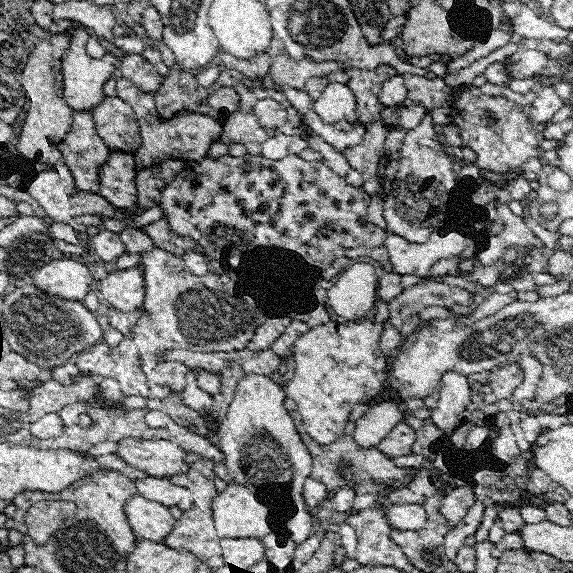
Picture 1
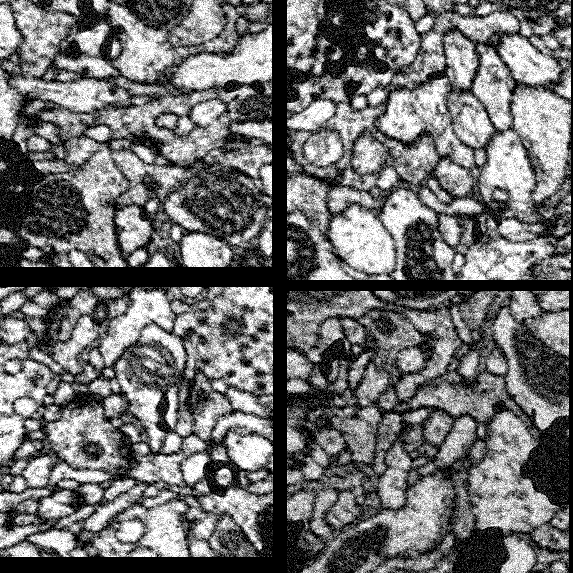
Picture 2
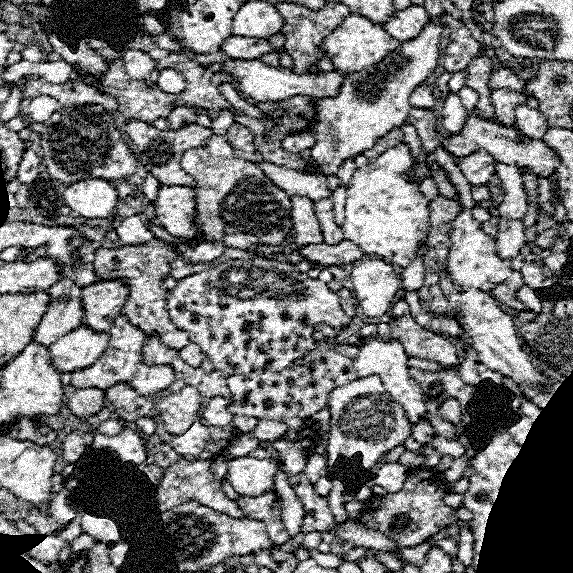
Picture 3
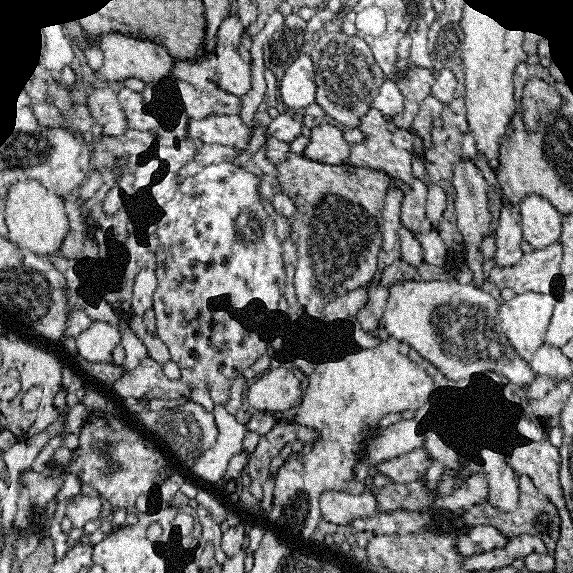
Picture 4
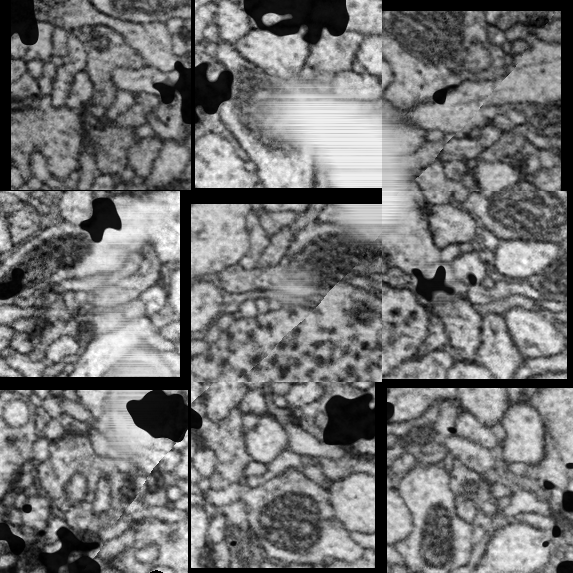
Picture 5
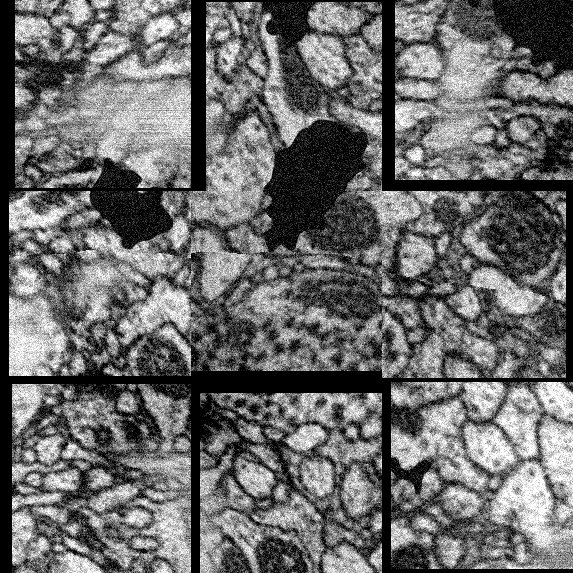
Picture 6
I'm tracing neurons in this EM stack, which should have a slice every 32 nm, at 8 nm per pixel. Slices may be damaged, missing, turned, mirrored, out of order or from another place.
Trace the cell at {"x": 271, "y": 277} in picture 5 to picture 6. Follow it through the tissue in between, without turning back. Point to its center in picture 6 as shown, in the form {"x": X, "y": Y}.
{"x": 367, "y": 224}

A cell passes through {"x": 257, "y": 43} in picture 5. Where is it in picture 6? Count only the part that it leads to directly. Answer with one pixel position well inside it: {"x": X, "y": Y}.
{"x": 324, "y": 58}

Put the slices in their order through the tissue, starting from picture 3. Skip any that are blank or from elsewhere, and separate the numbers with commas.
3, 6, 2, 1, 4, 5

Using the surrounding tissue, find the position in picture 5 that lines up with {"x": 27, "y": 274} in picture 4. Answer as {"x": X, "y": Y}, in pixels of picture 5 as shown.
{"x": 315, "y": 516}

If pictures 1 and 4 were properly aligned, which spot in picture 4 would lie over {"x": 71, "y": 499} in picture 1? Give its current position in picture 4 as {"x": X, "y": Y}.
{"x": 520, "y": 126}

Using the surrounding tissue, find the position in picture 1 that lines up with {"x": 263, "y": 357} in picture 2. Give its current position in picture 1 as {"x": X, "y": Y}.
{"x": 307, "y": 197}

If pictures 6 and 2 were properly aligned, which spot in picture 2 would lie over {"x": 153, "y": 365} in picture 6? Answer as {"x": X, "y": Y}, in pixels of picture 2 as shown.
{"x": 142, "y": 369}

